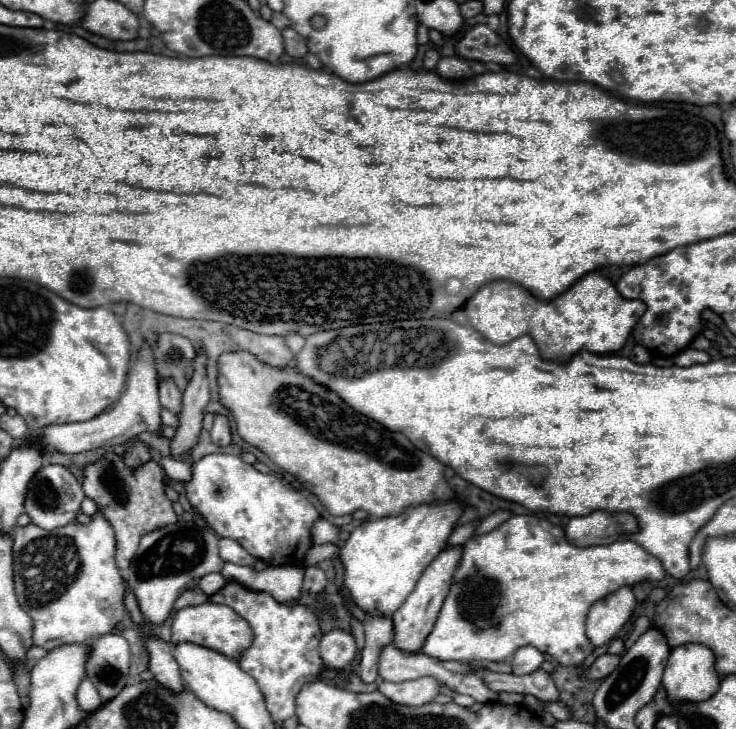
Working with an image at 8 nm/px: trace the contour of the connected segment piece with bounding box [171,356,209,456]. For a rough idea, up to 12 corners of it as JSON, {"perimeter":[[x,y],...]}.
{"perimeter":[[203,356],[183,392],[181,426],[171,452],[181,456],[199,438],[209,384]]}

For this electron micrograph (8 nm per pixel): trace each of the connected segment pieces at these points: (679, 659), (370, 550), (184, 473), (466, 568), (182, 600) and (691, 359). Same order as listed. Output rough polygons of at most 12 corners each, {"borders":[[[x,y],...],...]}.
{"borders":[[[677,646],[661,678],[667,700],[703,702],[719,690],[715,656]],[[461,502],[367,520],[339,558],[355,606],[389,618],[443,550]],[[165,456],[161,465],[169,479],[191,479],[190,464]],[[535,514],[463,546],[423,652],[579,666],[589,608],[659,582],[633,540]],[[195,586],[177,598],[175,608],[197,606],[209,596]],[[685,348],[675,356],[677,366],[691,366],[709,362],[703,350]]]}

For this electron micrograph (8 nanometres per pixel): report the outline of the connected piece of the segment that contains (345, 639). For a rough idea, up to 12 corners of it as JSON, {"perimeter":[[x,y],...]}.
{"perimeter":[[335,628],[321,638],[325,668],[343,670],[357,648],[351,632]]}

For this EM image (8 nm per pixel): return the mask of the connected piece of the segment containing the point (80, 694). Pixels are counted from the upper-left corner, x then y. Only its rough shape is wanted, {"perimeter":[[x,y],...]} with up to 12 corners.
{"perimeter":[[81,682],[77,690],[79,706],[93,712],[103,704],[93,682]]}

